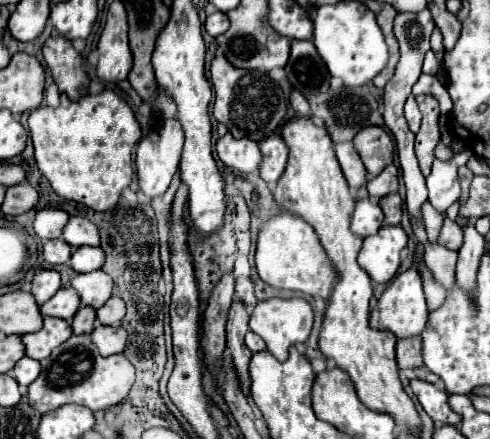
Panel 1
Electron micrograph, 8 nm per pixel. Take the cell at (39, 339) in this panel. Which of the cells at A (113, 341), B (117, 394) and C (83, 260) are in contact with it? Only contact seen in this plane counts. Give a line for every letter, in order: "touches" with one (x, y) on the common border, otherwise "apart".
A: apart
B: touches (55, 348)
C: apart

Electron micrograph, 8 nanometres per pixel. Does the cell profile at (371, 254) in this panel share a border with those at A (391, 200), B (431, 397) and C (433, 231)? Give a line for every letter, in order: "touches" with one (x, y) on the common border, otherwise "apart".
A: touches (391, 225)
B: apart
C: apart

